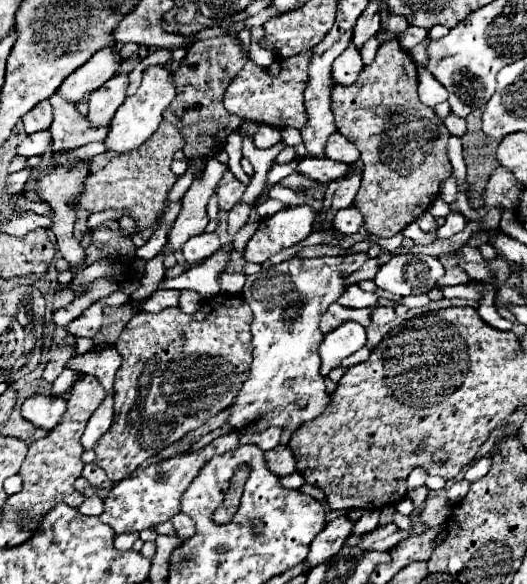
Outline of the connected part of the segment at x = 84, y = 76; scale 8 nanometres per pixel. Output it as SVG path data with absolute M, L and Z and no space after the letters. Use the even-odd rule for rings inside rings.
M106 47L94 53L86 65L76 69L72 77L64 79L64 85L60 85L58 93L64 93L72 103L80 101L86 93L92 93L100 85L104 85L108 79L112 79L118 73L118 67L124 59L120 57L118 49Z

